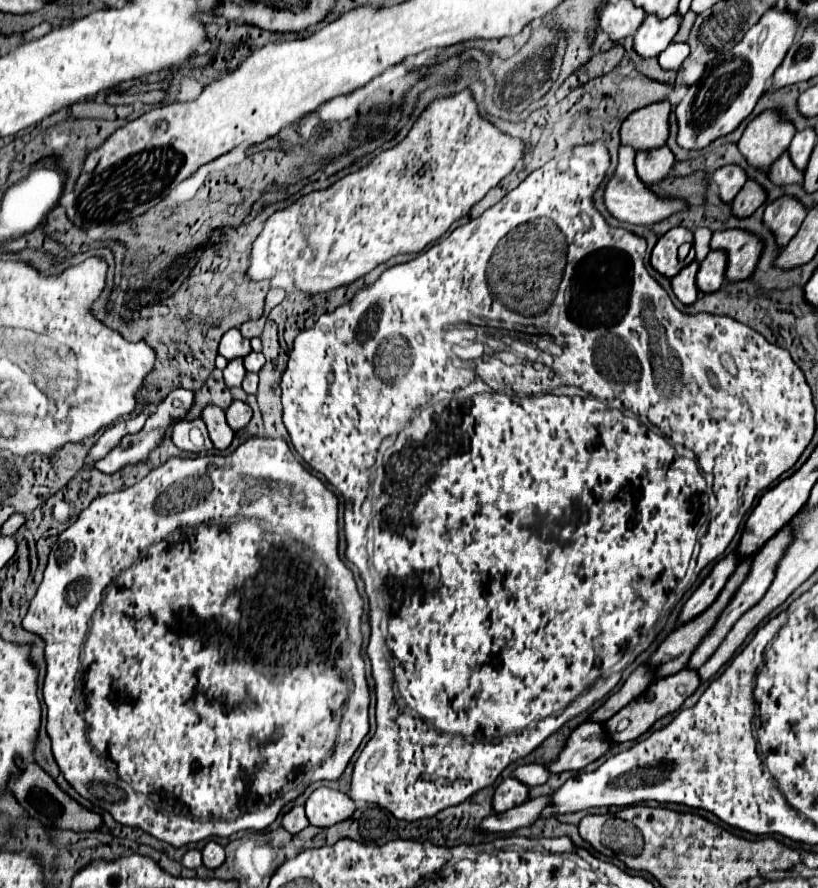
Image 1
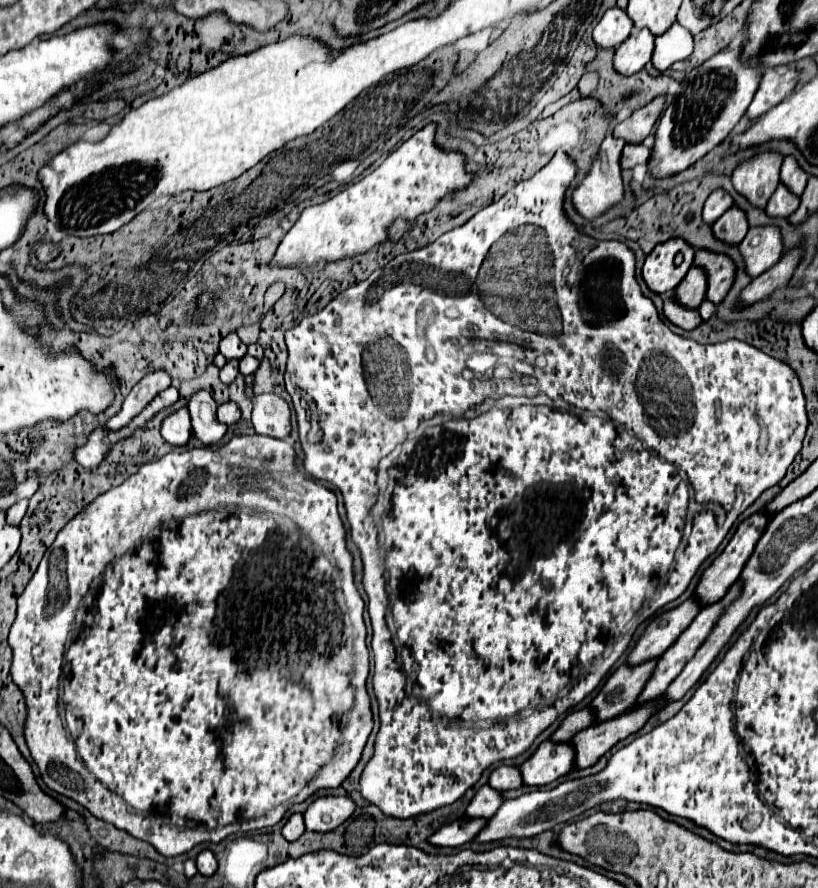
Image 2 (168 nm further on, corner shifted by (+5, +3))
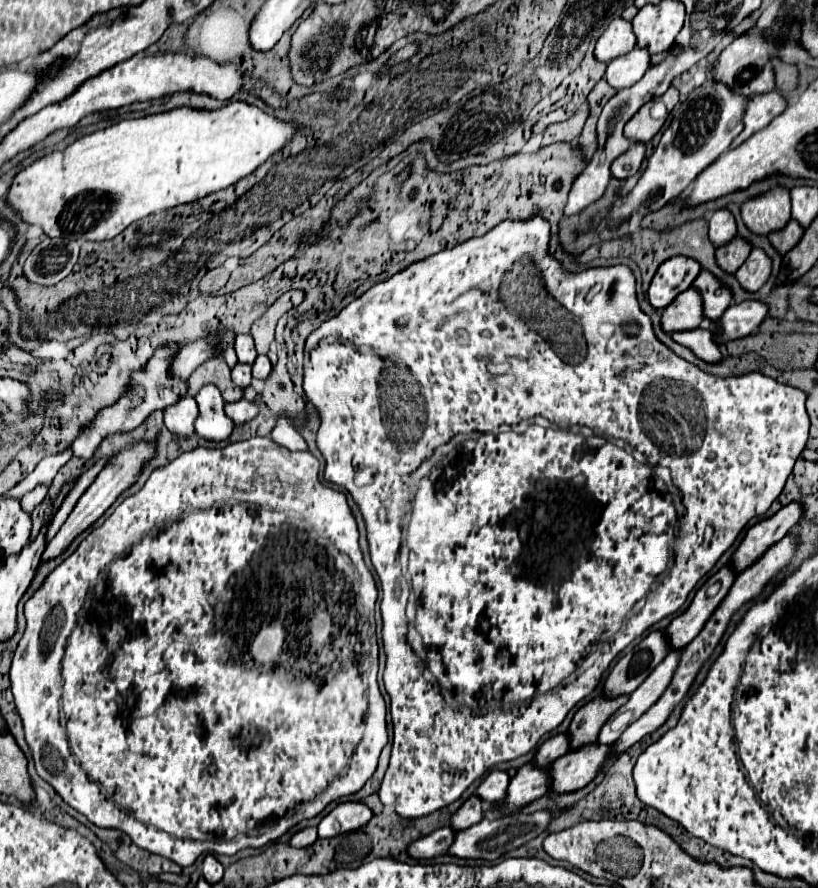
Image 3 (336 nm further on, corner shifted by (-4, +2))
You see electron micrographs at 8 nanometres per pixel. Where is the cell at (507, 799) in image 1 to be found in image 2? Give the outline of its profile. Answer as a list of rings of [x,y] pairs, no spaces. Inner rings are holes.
[[[486,784],[472,798],[470,806],[466,808],[466,814],[472,816],[472,818],[492,818],[498,812],[502,802],[504,802],[502,794],[492,790],[492,788],[488,788],[488,784]]]

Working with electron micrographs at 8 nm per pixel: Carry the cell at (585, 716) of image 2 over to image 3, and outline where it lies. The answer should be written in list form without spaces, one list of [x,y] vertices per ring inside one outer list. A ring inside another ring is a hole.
[[[563,733],[563,735],[555,735],[555,737],[549,737],[539,749],[537,749],[537,755],[533,759],[533,765],[539,767],[539,769],[545,769],[547,765],[551,765],[557,757],[565,755],[569,751],[569,737]]]

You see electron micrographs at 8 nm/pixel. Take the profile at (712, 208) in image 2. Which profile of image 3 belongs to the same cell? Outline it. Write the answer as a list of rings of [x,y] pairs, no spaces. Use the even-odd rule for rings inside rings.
[[[727,209],[715,211],[709,221],[709,241],[713,243],[713,247],[719,249],[721,245],[727,245],[729,241],[733,241],[735,235],[737,235],[737,227],[731,211]]]

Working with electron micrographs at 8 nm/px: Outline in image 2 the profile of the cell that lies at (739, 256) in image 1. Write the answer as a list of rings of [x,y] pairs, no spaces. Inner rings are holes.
[[[696,252],[694,264],[702,266],[708,272],[708,292],[706,298],[714,304],[720,304],[728,290],[734,284],[736,278],[736,264],[728,254],[718,254],[718,252]]]

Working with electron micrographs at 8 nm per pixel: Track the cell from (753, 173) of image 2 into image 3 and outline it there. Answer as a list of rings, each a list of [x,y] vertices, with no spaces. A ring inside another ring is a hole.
[[[783,187],[773,189],[767,195],[747,201],[741,207],[743,223],[755,235],[767,237],[773,231],[781,231],[791,219],[791,199],[789,191]]]

